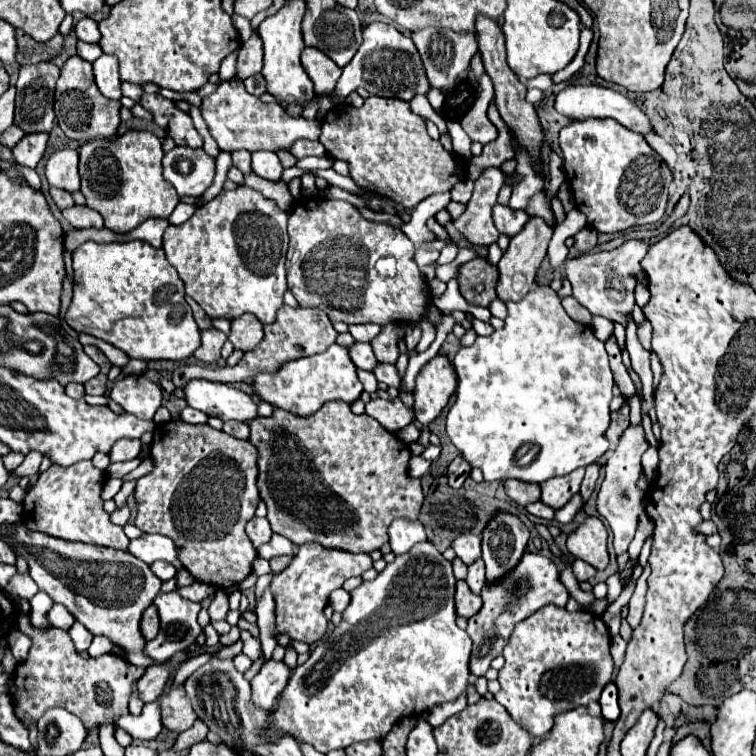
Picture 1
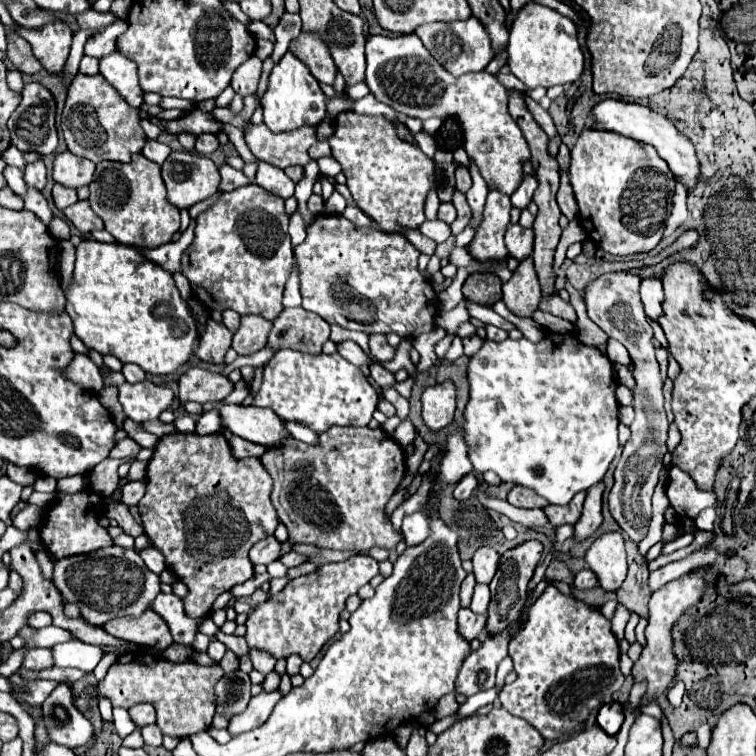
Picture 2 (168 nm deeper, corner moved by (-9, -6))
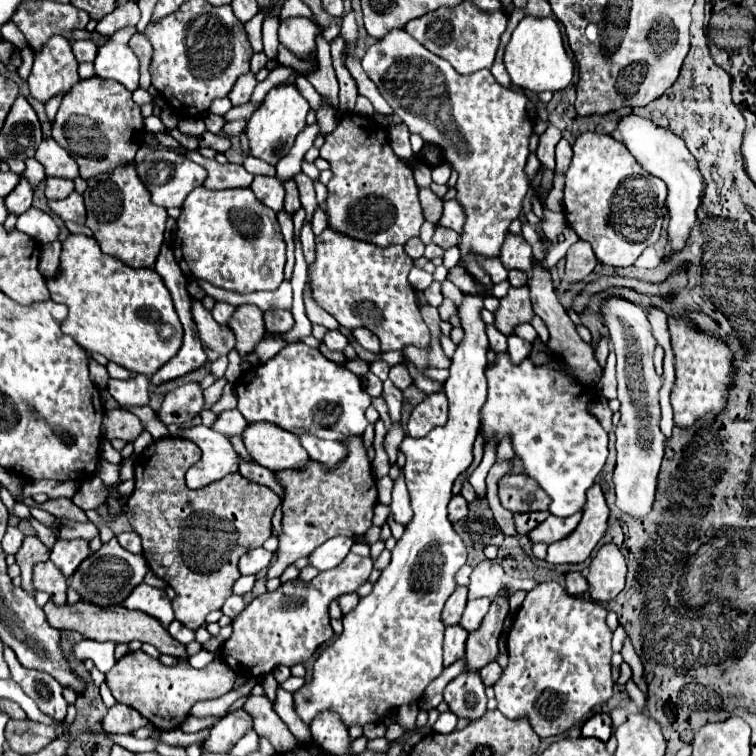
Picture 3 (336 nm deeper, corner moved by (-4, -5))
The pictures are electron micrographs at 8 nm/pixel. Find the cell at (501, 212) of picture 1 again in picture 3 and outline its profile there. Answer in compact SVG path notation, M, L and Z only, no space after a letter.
M508 233L508 237L504 239L504 245L500 249L500 261L508 271L518 269L518 271L530 273L534 267L532 247L524 241L522 235Z

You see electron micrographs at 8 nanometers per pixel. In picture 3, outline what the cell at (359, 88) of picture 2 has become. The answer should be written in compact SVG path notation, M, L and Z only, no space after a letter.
M282 44L278 46L278 61L285 66L291 66L295 70L307 71L309 74L313 72L313 61L304 61L298 59L292 52L290 52Z

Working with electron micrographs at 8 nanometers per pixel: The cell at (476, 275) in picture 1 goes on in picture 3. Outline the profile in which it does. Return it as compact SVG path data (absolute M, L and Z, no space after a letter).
M454 267L448 271L448 279L464 293L472 293L476 291L476 281L472 281L472 277L462 269L462 267Z

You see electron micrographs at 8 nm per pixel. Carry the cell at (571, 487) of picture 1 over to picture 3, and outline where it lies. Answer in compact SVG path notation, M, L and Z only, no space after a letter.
M576 515L576 517L568 517L568 519L558 519L558 517L548 517L544 523L540 523L536 529L532 529L528 533L530 541L532 543L546 543L546 545L552 545L564 537L568 537L576 525L580 523L582 515Z

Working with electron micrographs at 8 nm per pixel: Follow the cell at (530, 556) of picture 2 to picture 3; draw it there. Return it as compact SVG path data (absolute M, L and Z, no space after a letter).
M500 591L492 601L488 615L484 617L484 625L476 633L468 635L464 655L468 671L480 671L484 665L488 665L498 657L498 637L502 633L502 625L508 615L510 615L508 595Z

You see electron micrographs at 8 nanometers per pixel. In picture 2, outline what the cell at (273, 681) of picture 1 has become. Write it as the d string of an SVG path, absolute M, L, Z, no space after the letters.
M279 688L273 692L261 692L261 694L253 696L245 714L239 714L237 718L233 718L233 722L229 722L229 728L227 728L229 734L237 736L241 732L249 732L249 730L261 726L269 718L273 706L281 700L281 696L283 694Z

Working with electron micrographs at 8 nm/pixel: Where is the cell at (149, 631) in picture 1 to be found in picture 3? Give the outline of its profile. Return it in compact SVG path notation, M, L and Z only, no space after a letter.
M48 601L44 605L44 613L48 617L48 623L54 629L72 629L82 633L86 639L94 639L94 641L114 641L114 643L130 643L134 639L142 641L142 643L150 643L154 645L160 653L168 653L172 657L178 659L188 659L186 647L182 643L178 643L176 639L172 639L172 635L160 625L160 621L152 621L152 617L148 617L146 613L136 613L136 611L128 611L122 605L114 605L114 607L98 607L86 601L78 601L74 605L56 605L52 601Z

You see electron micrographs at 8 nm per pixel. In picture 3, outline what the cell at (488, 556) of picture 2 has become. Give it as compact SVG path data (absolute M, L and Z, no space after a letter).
M484 559L472 573L468 585L468 599L494 597L504 587L504 569L496 561Z

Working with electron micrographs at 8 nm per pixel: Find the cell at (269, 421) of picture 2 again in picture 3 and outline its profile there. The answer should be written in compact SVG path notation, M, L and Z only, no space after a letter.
M264 421L246 427L244 445L252 459L272 473L286 469L302 471L310 459L296 435L284 433L282 429L276 429L276 425Z

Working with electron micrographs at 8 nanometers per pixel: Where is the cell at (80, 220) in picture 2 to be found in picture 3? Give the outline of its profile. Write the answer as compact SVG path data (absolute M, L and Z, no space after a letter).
M72 191L66 199L60 201L48 201L50 209L62 219L62 221L74 221L74 223L84 223L86 221L86 209L84 209L84 201L82 195Z

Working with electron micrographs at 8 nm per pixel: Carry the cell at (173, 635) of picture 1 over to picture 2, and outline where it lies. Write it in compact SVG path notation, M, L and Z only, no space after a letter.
M159 594L153 600L151 610L155 610L167 622L167 626L171 628L171 636L173 636L175 644L183 644L183 646L193 644L193 640L197 636L197 630L199 630L199 624L205 622L207 618L211 618L211 614L215 612L215 610L209 610L201 618L191 618L185 612L183 600L175 594Z

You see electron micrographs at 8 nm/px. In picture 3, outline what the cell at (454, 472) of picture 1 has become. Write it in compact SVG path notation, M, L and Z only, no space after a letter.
M454 495L450 499L450 505L448 505L448 513L450 513L450 521L456 523L456 521L462 521L466 515L468 515L468 503L462 495Z

